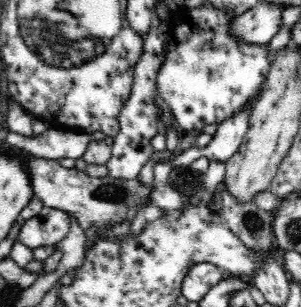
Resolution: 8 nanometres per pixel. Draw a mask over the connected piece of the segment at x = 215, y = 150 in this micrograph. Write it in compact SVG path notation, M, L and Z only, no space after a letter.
M264 83L260 85L258 93L250 97L250 101L238 111L234 113L232 117L220 121L217 125L217 130L213 135L212 140L205 148L199 149L199 155L207 157L208 160L224 161L230 160L232 155L235 155L236 151L239 151L240 143L242 143L243 137L246 135L249 119L253 105L257 102L257 99L263 94Z

